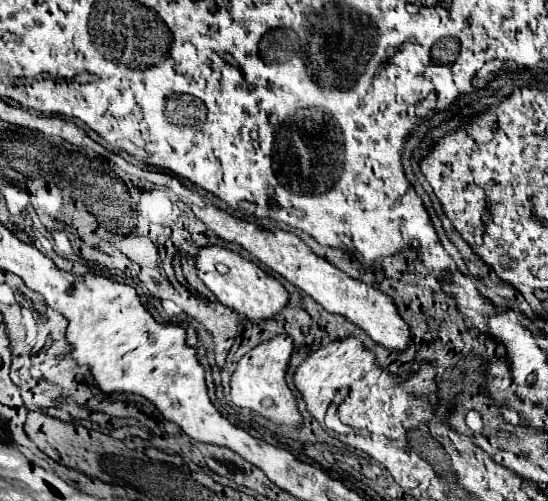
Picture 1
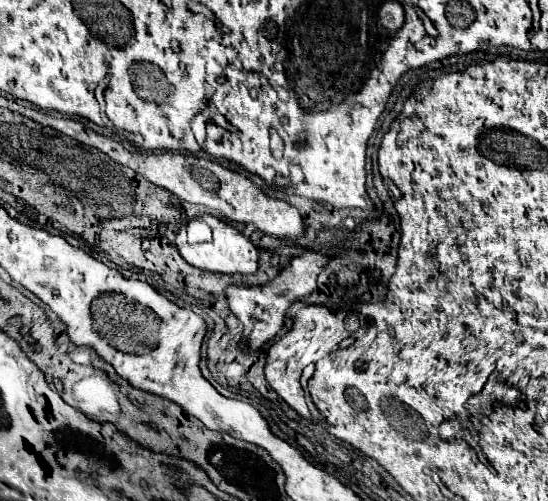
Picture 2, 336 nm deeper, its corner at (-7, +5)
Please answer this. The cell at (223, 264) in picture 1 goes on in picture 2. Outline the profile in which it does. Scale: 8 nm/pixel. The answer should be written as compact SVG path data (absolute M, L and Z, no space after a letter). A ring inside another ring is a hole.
M203 214L201 216L213 230L213 240L211 242L197 242L197 244L189 244L187 236L185 236L185 228L179 230L177 238L175 238L175 246L179 250L179 254L195 268L207 270L207 272L221 272L221 274L253 274L257 272L257 258L259 252L257 248L251 244L251 240L247 236L243 236L237 228L233 228L231 224L223 222L217 216L211 214Z

